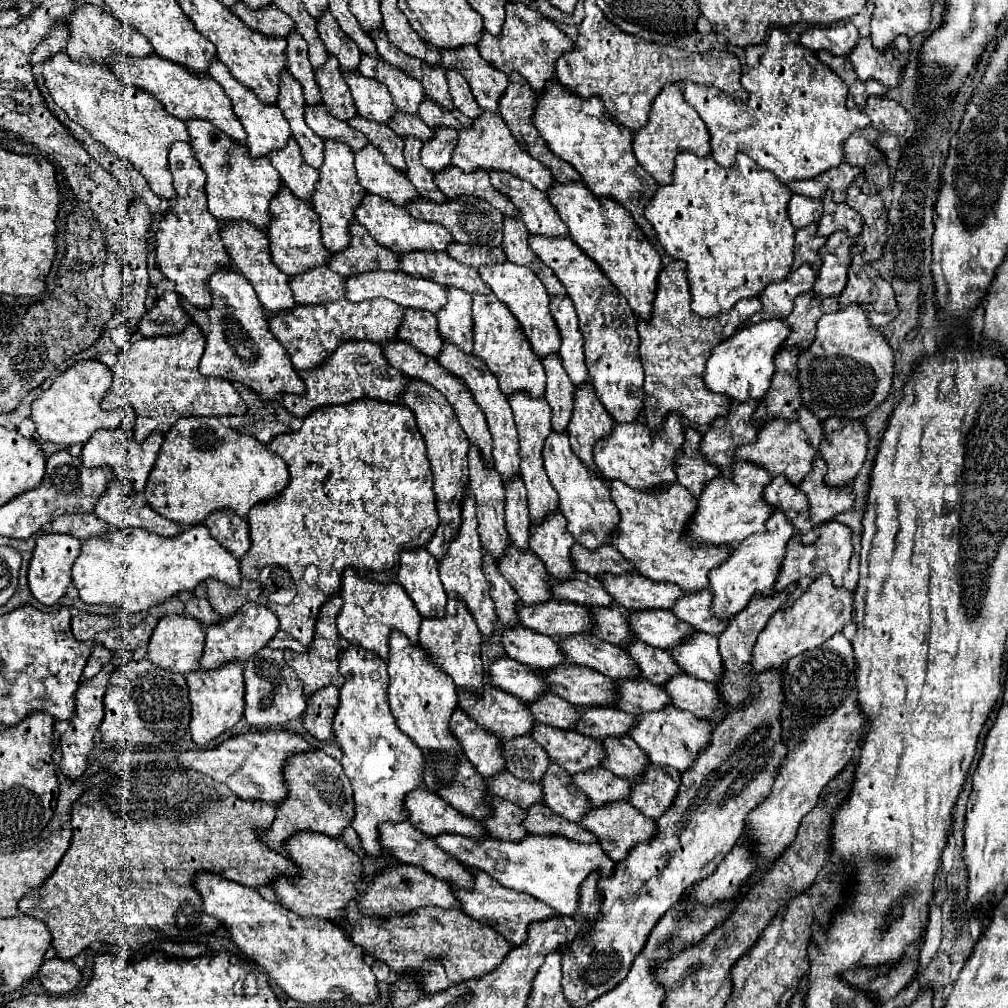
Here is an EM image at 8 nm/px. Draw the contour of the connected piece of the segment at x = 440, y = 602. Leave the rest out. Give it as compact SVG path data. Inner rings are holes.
M424 547L402 551L398 583L406 589L422 617L442 617L446 591L438 579L438 561Z

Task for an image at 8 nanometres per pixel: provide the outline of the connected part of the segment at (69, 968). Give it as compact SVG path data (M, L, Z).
M58 957L46 959L40 967L40 983L48 993L68 993L80 981L80 971L72 961L62 961Z

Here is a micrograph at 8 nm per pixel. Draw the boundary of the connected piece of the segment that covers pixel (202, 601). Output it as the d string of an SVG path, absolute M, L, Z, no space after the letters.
M192 595L188 601L186 601L186 607L184 607L184 613L198 619L202 625L212 625L212 623L218 623L218 613L212 609L212 605L208 603L206 597L196 597Z

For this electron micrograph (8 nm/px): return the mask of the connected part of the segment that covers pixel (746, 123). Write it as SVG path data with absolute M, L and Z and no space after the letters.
M772 29L760 63L742 75L742 87L750 93L748 101L730 99L730 95L716 87L684 81L684 101L690 103L690 107L694 107L706 123L710 133L710 155L722 167L734 165L736 153L742 151L750 155L760 167L772 171L782 183L814 179L816 175L842 163L842 143L852 131L870 125L870 117L862 113L850 113L846 109L848 85L828 65L824 65L814 51L790 41L790 37L780 29Z

